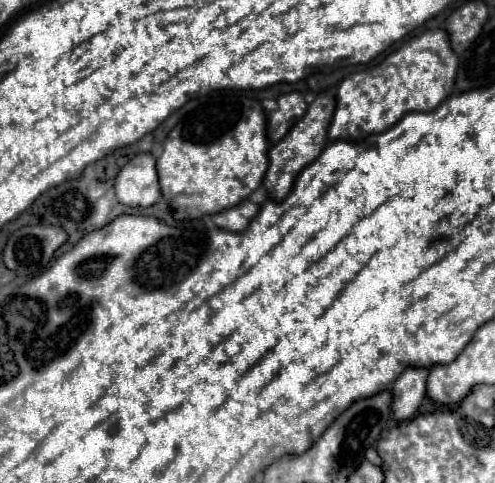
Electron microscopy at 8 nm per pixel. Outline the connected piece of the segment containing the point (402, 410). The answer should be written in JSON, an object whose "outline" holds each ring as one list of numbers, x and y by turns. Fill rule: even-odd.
{"outline":[[408,367,392,385,394,389,394,417,396,419,410,419,424,395,426,395,426,379,428,379,428,369,426,367]]}

